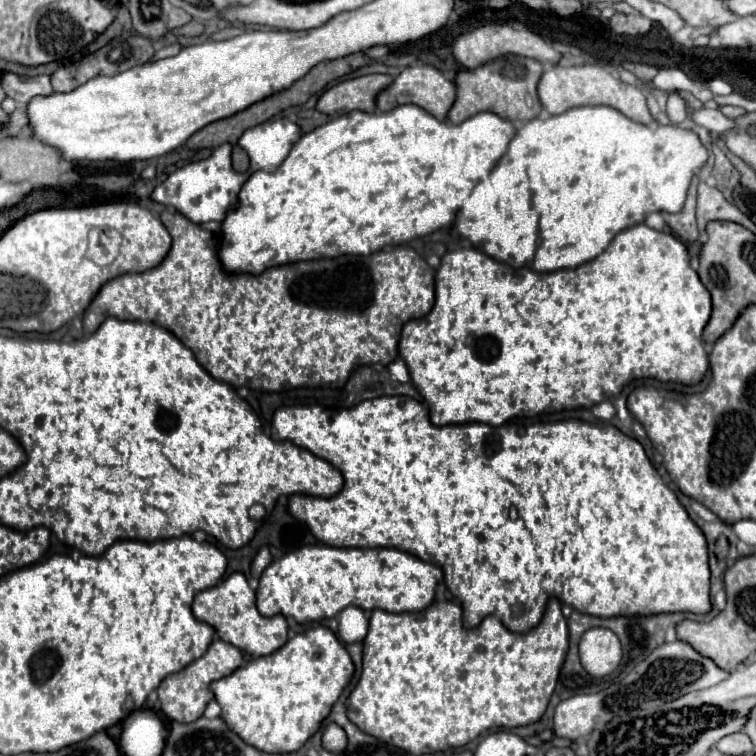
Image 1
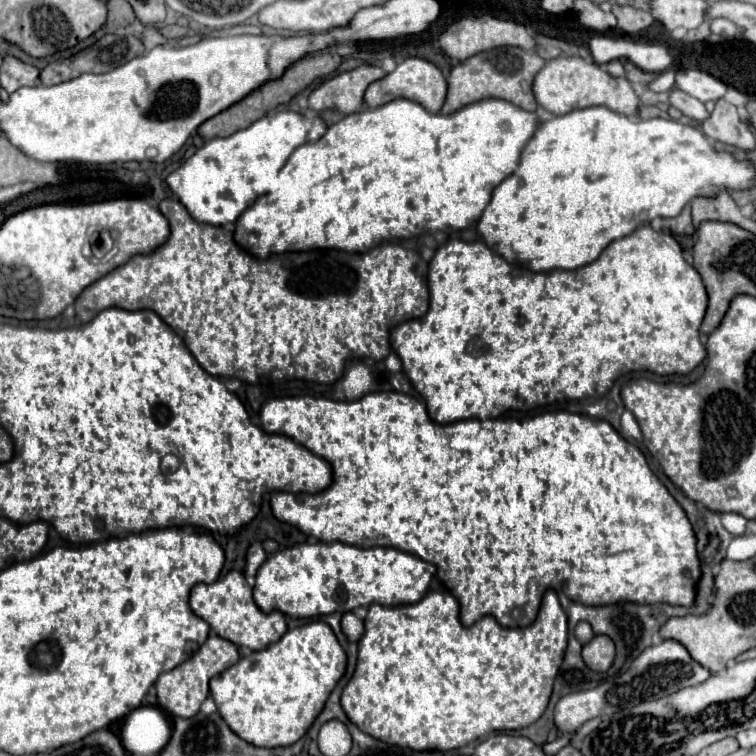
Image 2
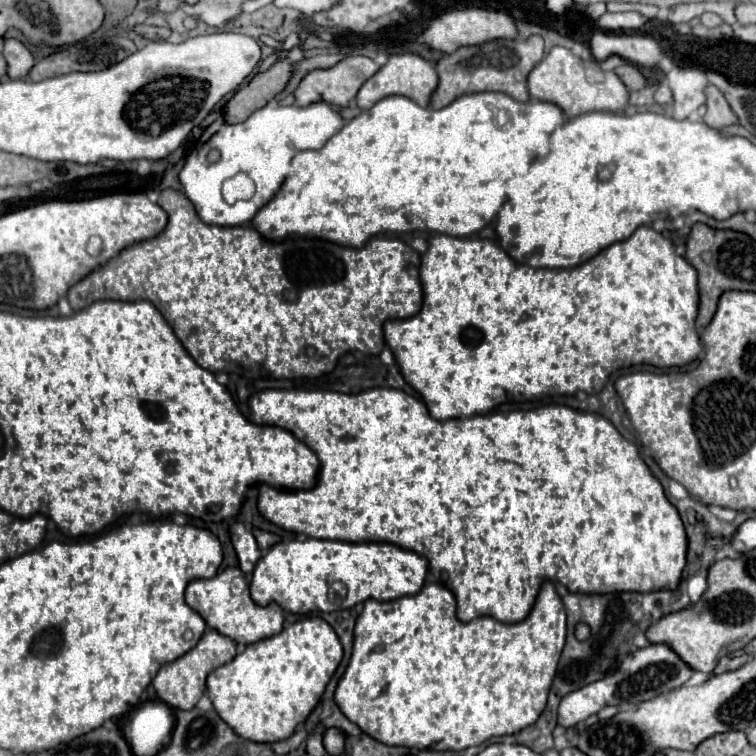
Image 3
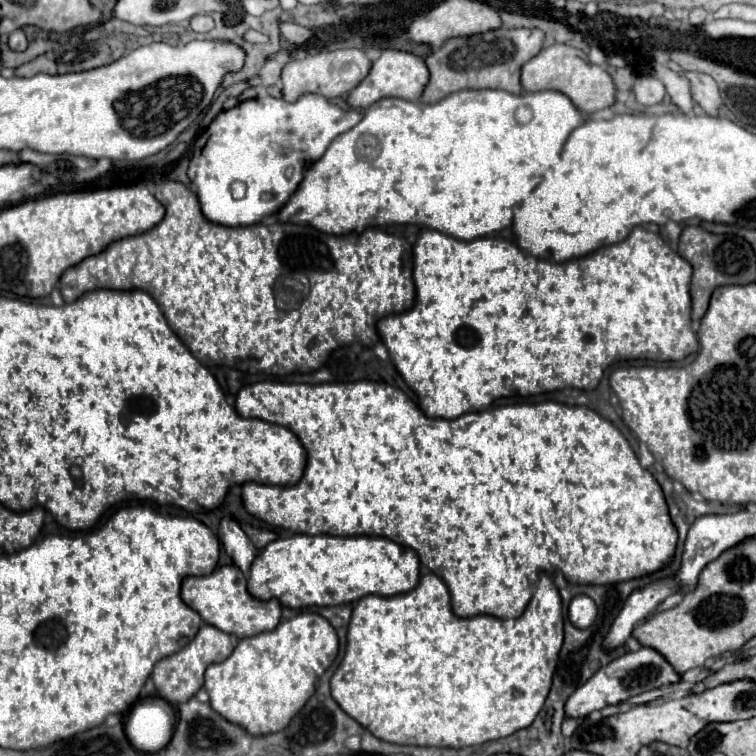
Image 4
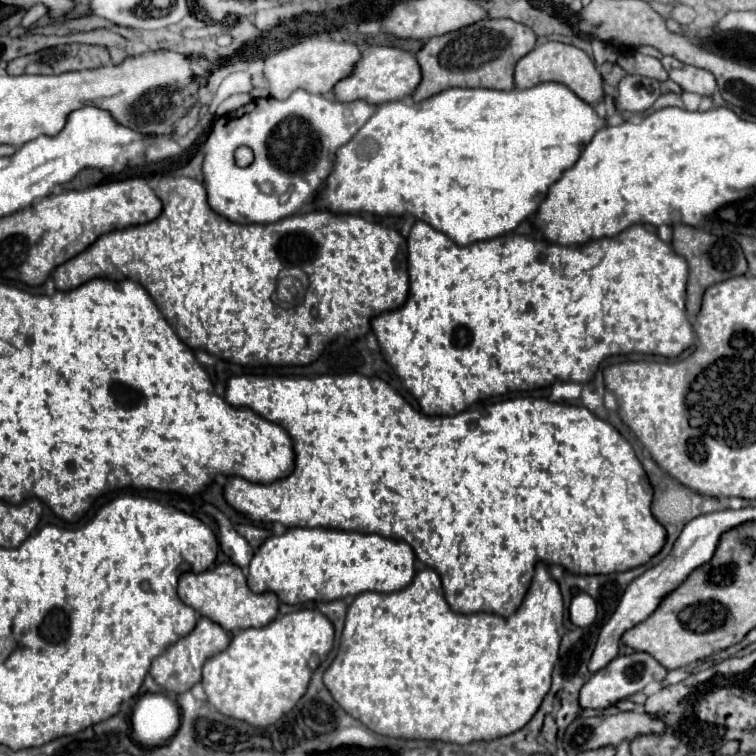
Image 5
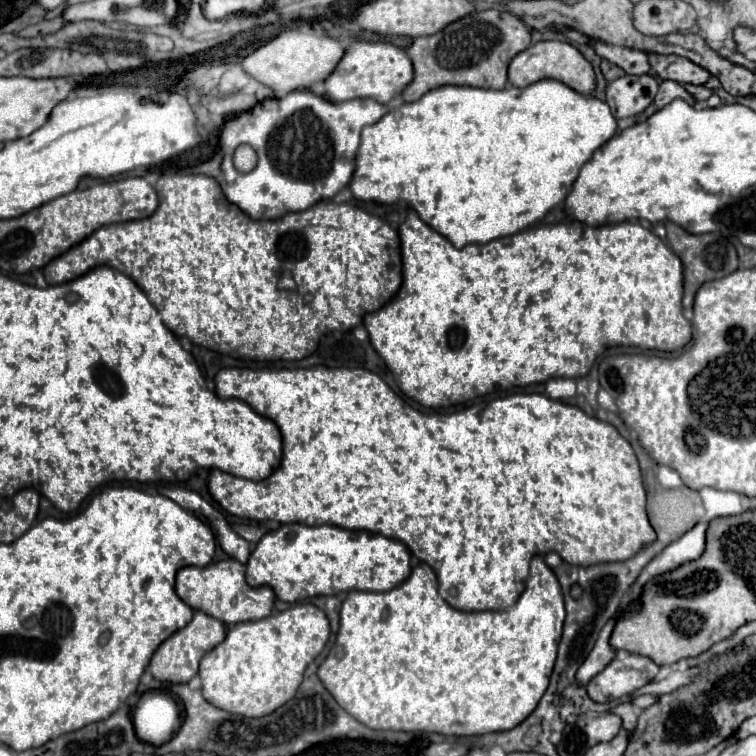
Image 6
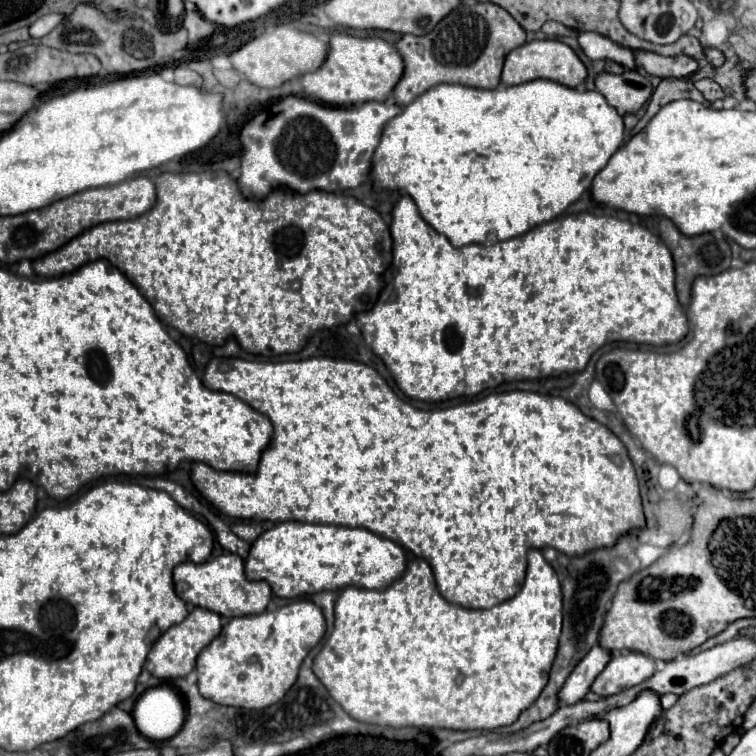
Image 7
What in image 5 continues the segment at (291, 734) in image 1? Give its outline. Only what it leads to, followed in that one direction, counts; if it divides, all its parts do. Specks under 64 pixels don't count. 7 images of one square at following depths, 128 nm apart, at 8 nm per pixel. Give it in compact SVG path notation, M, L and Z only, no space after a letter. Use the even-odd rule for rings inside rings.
M302 608L284 616L278 616L264 628L246 628L232 636L232 642L226 650L206 660L202 670L202 686L208 696L208 702L224 716L232 716L236 720L244 720L256 728L264 728L280 720L280 716L288 714L304 696L310 678L310 658L316 656L320 662L330 654L334 646L334 628L330 620L316 608Z

